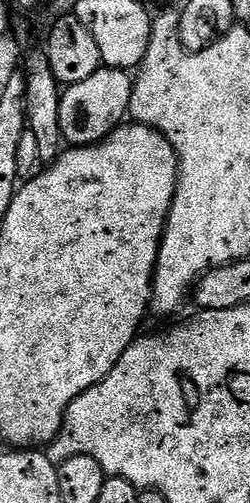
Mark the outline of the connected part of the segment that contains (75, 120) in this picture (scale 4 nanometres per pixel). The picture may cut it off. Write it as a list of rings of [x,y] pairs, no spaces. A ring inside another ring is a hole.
[[[102,67],[87,80],[67,87],[62,93],[60,124],[63,141],[71,147],[101,142],[127,117],[133,77],[125,70]]]

